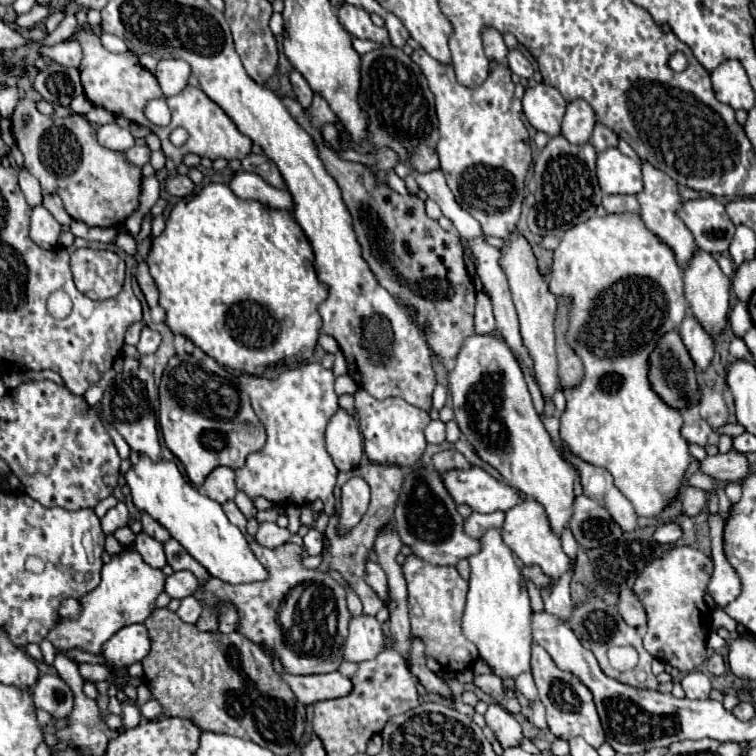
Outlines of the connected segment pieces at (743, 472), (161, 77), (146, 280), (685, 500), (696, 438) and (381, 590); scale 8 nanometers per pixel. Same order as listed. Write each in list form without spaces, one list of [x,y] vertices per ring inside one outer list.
[[[736,450],[702,460],[702,472],[716,478],[718,482],[742,482],[750,474],[750,470],[752,466],[748,458]]]
[[[160,60],[156,68],[156,80],[164,92],[164,96],[174,96],[186,88],[190,76],[190,66],[184,60]]]
[[[146,262],[138,264],[138,268],[136,268],[136,280],[138,280],[138,284],[140,284],[140,288],[142,288],[144,296],[146,296],[148,306],[154,308],[158,304],[158,288],[156,288],[150,272],[148,272],[148,264]]]
[[[686,488],[682,492],[682,506],[684,506],[684,514],[686,516],[696,516],[704,510],[706,506],[706,492],[700,488]]]
[[[702,418],[696,420],[694,424],[686,424],[682,428],[682,436],[686,438],[686,442],[688,444],[698,444],[698,446],[706,446],[706,440],[708,440],[710,432],[712,432],[712,428]]]
[[[366,562],[366,582],[376,590],[376,594],[384,600],[388,596],[388,582],[382,566],[378,562]]]

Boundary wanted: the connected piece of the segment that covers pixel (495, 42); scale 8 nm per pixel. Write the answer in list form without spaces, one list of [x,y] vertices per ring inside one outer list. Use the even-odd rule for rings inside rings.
[[[488,28],[484,32],[484,50],[486,50],[486,56],[502,66],[508,66],[508,48],[502,40],[502,34],[496,32],[494,28]]]

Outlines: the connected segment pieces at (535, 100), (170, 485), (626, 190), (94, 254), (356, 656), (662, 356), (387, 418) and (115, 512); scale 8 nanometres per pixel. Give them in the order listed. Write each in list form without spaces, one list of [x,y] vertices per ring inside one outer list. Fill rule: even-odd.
[[[536,84],[526,88],[522,98],[522,110],[528,122],[548,136],[560,134],[560,122],[566,112],[566,100],[562,94],[546,84]]]
[[[146,454],[140,456],[138,464],[132,466],[126,474],[126,484],[130,486],[134,506],[138,510],[148,512],[154,520],[158,520],[174,540],[178,540],[190,556],[194,556],[212,576],[230,582],[258,582],[266,580],[266,570],[250,552],[250,546],[244,534],[228,522],[224,510],[218,502],[210,500],[208,496],[200,494],[178,470],[176,462],[158,460],[152,462]]]
[[[618,148],[598,154],[596,174],[604,194],[638,194],[642,190],[640,162],[624,156]]]
[[[76,250],[72,254],[76,288],[92,300],[114,298],[122,290],[124,260],[108,250]]]
[[[354,616],[342,650],[344,660],[348,662],[364,662],[378,656],[384,650],[384,632],[380,622],[374,616]]]
[[[666,332],[660,340],[658,346],[652,350],[648,358],[648,380],[652,390],[674,410],[684,412],[690,406],[696,406],[700,402],[700,386],[698,386],[698,372],[696,366],[680,338],[678,332]]]
[[[358,388],[354,398],[356,398],[356,412],[360,418],[360,432],[364,436],[364,452],[370,462],[392,464],[392,466],[412,466],[422,458],[426,450],[424,428],[430,422],[430,416],[426,410],[406,404],[406,400],[402,398],[390,396],[384,400],[376,400],[362,388]]]
[[[118,502],[112,510],[108,510],[108,514],[102,518],[102,530],[106,534],[112,534],[114,530],[122,528],[128,524],[128,510],[124,502]]]

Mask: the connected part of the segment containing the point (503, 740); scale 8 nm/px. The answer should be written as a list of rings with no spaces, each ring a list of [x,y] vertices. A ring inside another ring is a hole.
[[[498,704],[488,706],[486,724],[492,728],[492,732],[494,732],[494,736],[500,742],[502,748],[516,748],[516,746],[520,746],[520,742],[524,738],[522,728],[516,722],[516,718],[510,712],[506,712],[502,706],[498,706]]]

